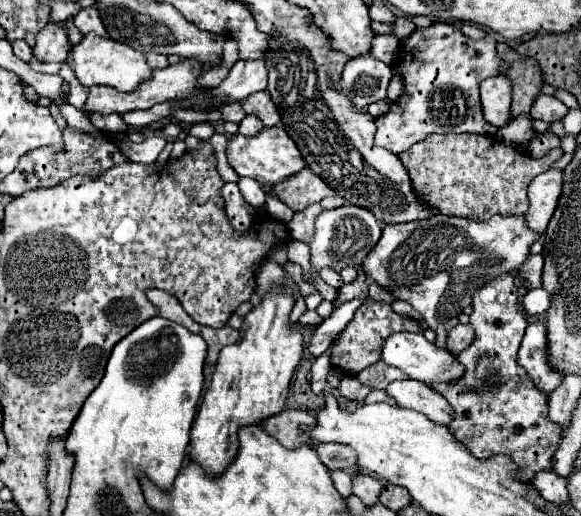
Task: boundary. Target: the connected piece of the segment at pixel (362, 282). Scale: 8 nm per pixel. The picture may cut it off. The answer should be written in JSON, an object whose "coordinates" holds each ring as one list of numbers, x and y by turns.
{"coordinates":[[360,266,356,280,350,282,350,284,344,284,338,290,338,296,334,300,334,308,338,308,342,302,350,302,352,298,360,298,360,296,366,296,366,294,368,294,368,278,366,278,366,272]]}

